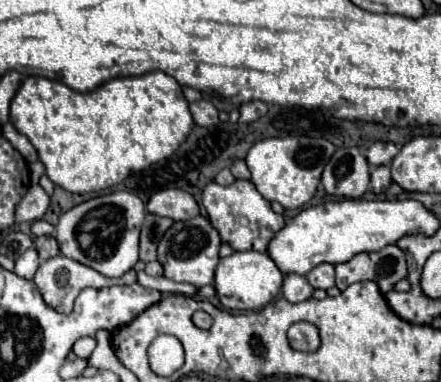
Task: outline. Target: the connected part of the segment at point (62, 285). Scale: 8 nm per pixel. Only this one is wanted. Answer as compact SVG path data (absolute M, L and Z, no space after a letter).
M57 255L51 257L43 263L45 267L39 267L41 273L45 273L43 269L51 267L51 289L55 289L57 293L51 293L51 301L59 301L55 309L59 309L59 305L63 303L63 299L71 293L71 299L77 297L77 293L85 287L111 287L111 285L131 285L135 283L135 271L127 271L125 275L117 277L117 279L109 279L101 273L97 273L95 269L73 261L65 255Z

